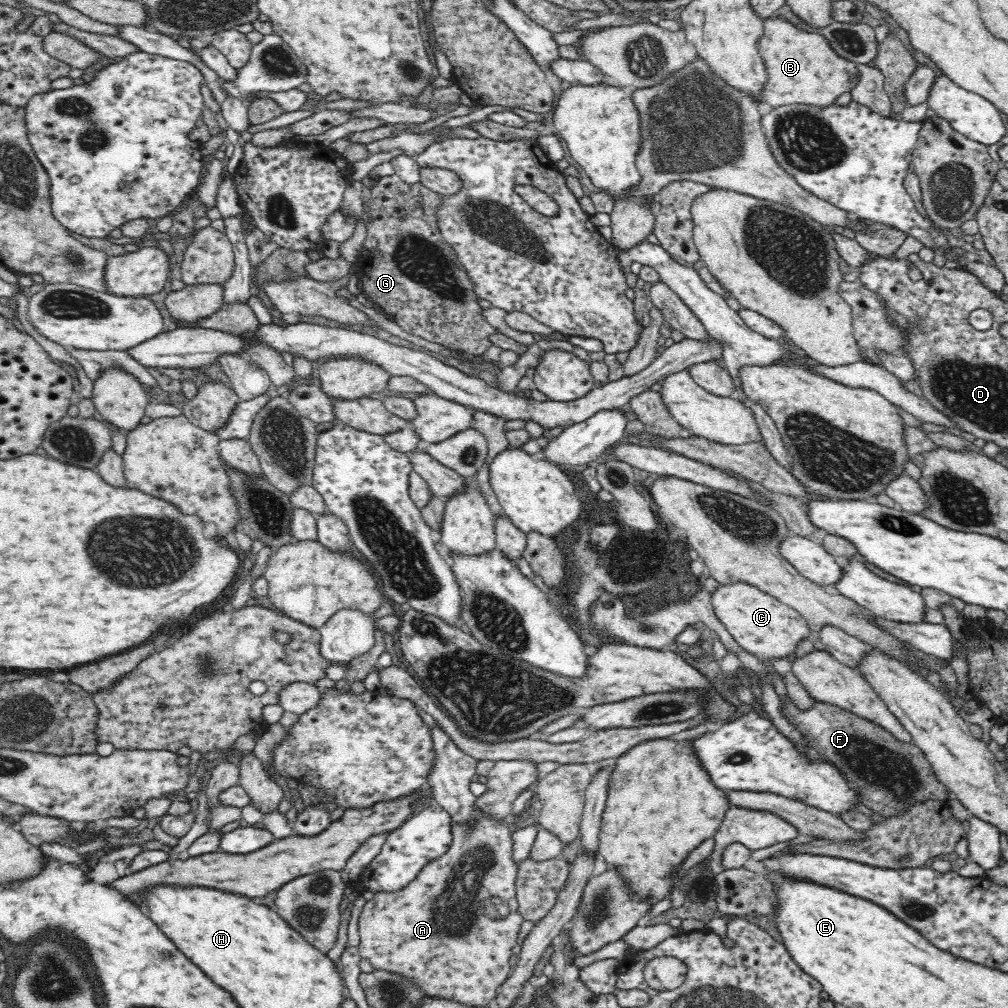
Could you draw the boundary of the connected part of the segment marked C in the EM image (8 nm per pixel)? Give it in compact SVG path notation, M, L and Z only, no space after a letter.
M747 582L718 584L711 594L711 603L715 615L734 641L761 661L790 658L800 640L811 638L810 628L800 613Z

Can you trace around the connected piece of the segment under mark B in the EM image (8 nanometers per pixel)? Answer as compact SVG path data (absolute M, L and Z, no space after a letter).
M778 16L764 19L763 28L763 36L757 41L767 73L765 86L758 98L761 102L773 107L792 102L830 106L836 97L845 92L851 93L862 78L857 64L836 54L817 30L802 30L797 24Z

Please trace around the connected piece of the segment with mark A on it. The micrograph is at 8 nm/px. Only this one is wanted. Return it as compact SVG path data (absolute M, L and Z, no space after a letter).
M529 758L496 761L483 779L484 790L472 804L480 814L462 822L450 820L452 844L448 850L424 864L416 878L400 890L378 890L372 899L365 902L358 921L359 953L361 958L372 963L375 970L398 974L418 986L419 990L424 990L427 996L441 997L462 1005L487 1007L491 1000L497 998L499 990L512 974L510 956L523 922L522 915L516 910L515 880L519 865L513 859L513 831L512 826L503 820L512 812L516 798L538 784L542 775L537 765Z

